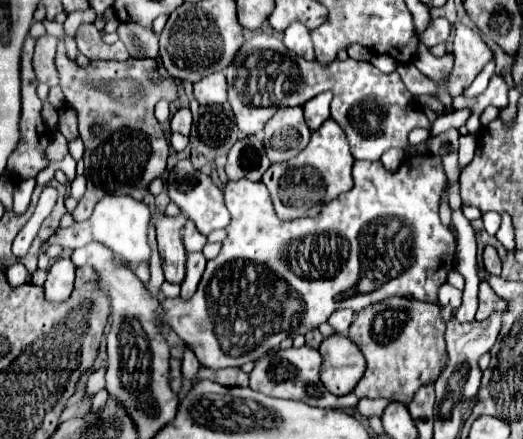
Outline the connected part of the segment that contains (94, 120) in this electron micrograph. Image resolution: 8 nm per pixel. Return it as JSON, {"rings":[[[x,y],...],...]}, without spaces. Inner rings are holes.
{"rings":[[[60,44],[56,52],[56,68],[60,74],[60,88],[64,92],[64,98],[78,114],[78,130],[86,146],[84,164],[86,164],[88,186],[86,186],[86,194],[82,196],[76,210],[72,212],[72,218],[76,222],[86,220],[92,214],[96,202],[100,202],[108,194],[132,196],[142,202],[144,196],[148,194],[150,182],[154,178],[160,178],[162,172],[166,170],[168,148],[170,148],[160,124],[154,118],[154,106],[160,98],[168,102],[176,102],[172,98],[178,98],[178,86],[170,78],[162,78],[160,84],[152,84],[150,72],[158,70],[154,58],[144,58],[144,60],[130,58],[126,62],[96,60],[90,62],[88,66],[78,66],[70,58],[66,58],[64,44]],[[118,78],[132,78],[136,82],[142,82],[148,88],[146,90],[148,96],[144,98],[144,102],[140,102],[134,108],[120,106],[108,94],[86,86],[90,82],[110,82]],[[94,128],[98,128],[98,132],[94,132]]]}

